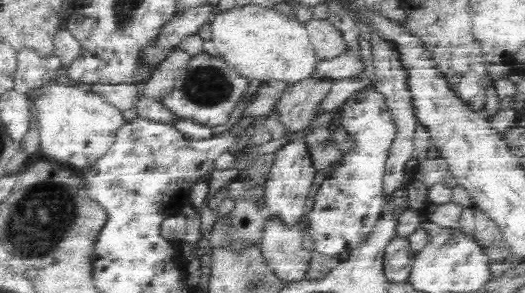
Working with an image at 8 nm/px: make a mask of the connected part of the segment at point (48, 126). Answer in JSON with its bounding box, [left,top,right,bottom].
[25,84,125,167]

